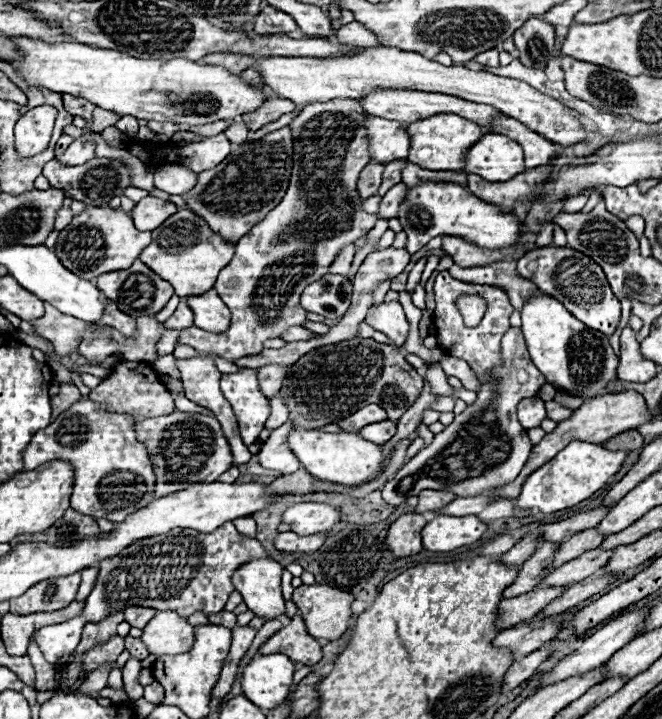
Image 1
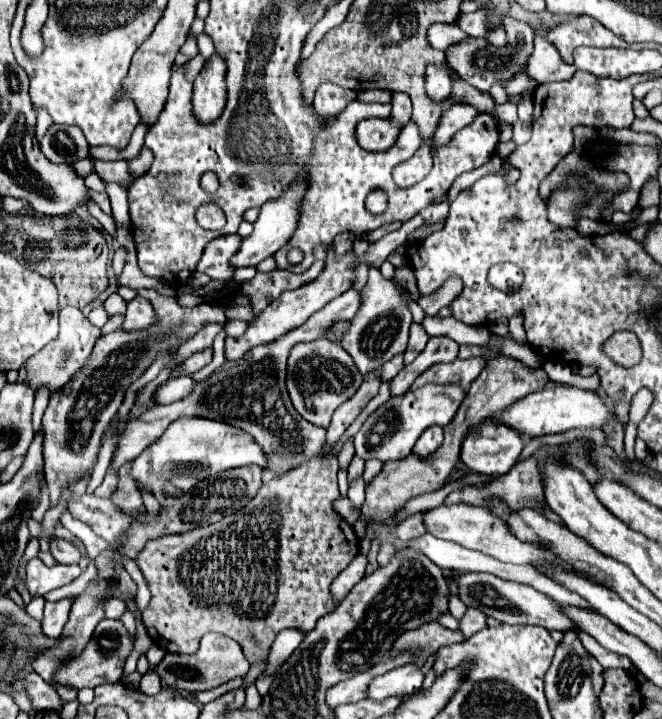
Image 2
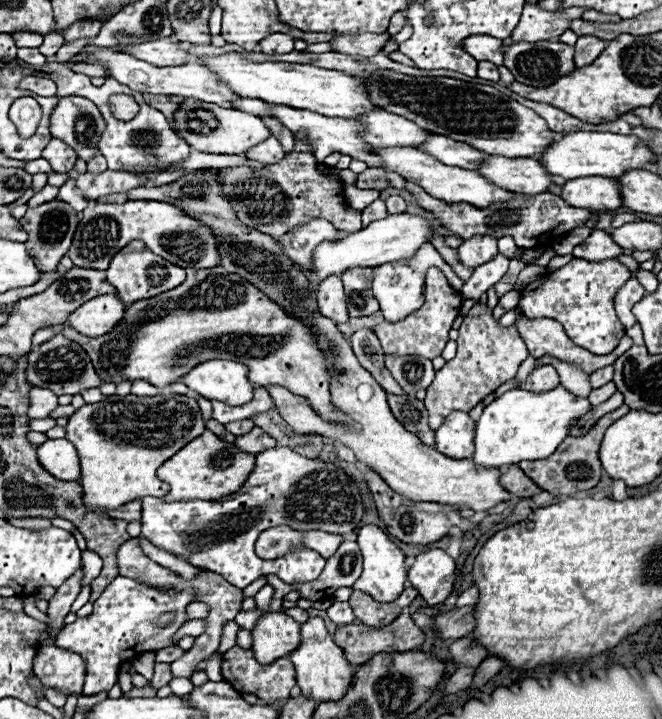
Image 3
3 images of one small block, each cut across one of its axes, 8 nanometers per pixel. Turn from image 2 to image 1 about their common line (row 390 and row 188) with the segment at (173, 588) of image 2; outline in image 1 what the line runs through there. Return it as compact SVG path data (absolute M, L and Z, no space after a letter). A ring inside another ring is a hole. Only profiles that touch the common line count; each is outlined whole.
M370 162L362 172L360 172L360 178L358 178L358 196L364 200L364 198L370 198L378 192L378 186L382 182L382 172L384 172L384 164L376 164L376 162Z

